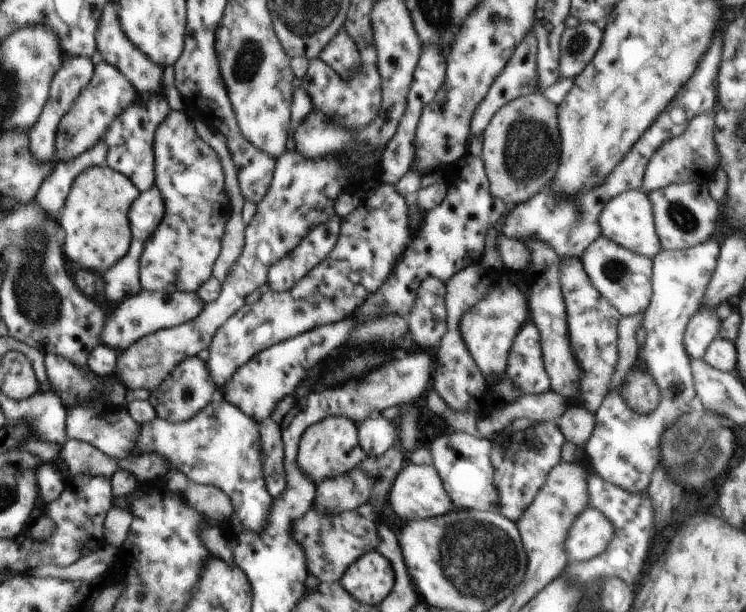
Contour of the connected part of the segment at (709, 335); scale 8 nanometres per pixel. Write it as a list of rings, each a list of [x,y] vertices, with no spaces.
[[[701,304],[701,308],[689,320],[684,333],[684,348],[691,360],[703,358],[706,349],[719,336],[722,319],[729,306],[708,308]]]

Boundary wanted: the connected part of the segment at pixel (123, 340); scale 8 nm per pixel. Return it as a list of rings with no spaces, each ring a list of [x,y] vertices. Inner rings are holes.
[[[141,290],[134,296],[125,298],[108,316],[108,320],[104,322],[100,338],[102,345],[109,346],[112,350],[127,349],[131,344],[140,340],[147,334],[158,332],[162,329],[184,324],[189,320],[194,320],[204,310],[206,302],[200,300],[197,292],[166,292],[166,291],[144,291]]]

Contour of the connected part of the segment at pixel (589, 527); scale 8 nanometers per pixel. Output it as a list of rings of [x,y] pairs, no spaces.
[[[588,507],[570,526],[566,554],[570,563],[581,563],[600,556],[615,537],[614,524],[596,508]]]

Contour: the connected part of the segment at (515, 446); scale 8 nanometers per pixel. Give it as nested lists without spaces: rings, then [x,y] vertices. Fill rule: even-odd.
[[[556,421],[532,423],[526,430],[500,431],[491,439],[490,460],[498,488],[496,512],[512,522],[520,520],[522,513],[534,502],[538,490],[546,484],[550,470],[561,461],[561,448],[566,441]]]

